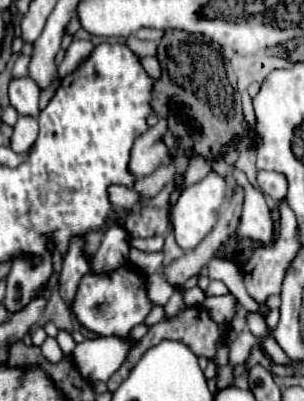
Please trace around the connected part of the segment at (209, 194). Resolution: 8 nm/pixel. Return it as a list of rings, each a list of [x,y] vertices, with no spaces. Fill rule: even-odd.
[[[214,171],[208,177],[204,177],[200,183],[196,183],[180,193],[180,197],[172,209],[172,225],[174,225],[176,243],[184,251],[198,247],[198,243],[212,231],[214,223],[218,221],[218,213],[224,203],[224,195],[226,195],[226,179],[218,177]]]

